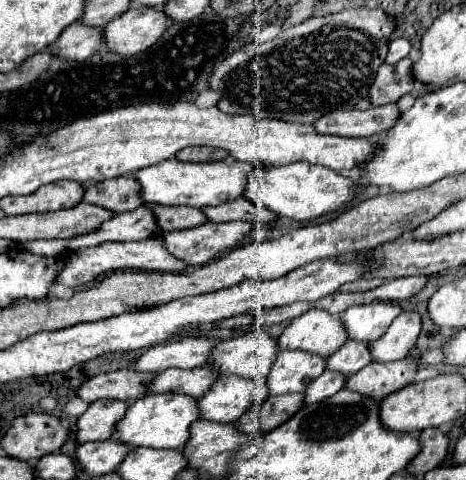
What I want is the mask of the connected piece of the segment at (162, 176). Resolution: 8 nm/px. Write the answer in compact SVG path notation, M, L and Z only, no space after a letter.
M165 159L163 163L155 163L151 167L139 169L135 173L141 183L141 197L145 203L159 205L191 205L191 207L209 207L211 203L195 203L195 201L217 201L225 203L231 199L243 197L243 187L247 181L247 171L251 167L265 167L253 163L239 161L205 161L205 163L183 163L179 159Z

